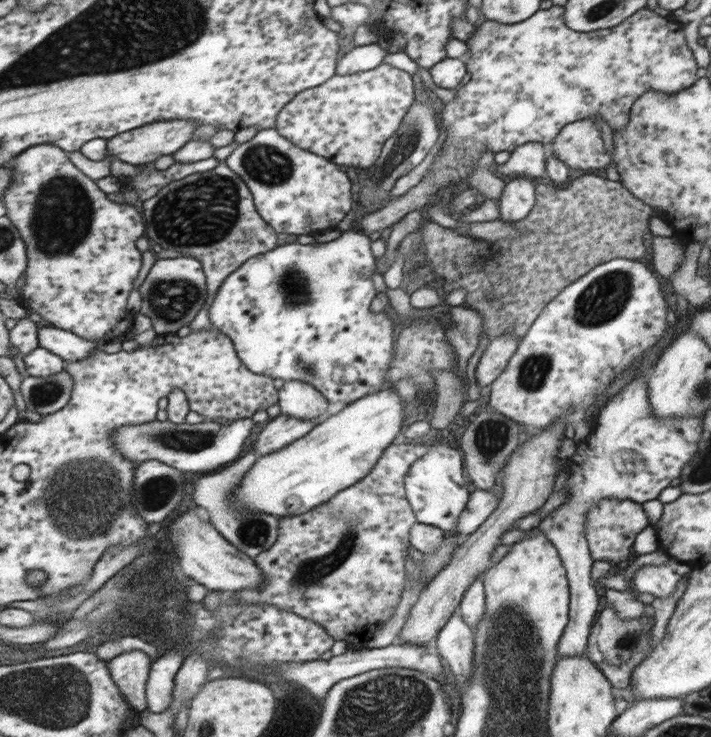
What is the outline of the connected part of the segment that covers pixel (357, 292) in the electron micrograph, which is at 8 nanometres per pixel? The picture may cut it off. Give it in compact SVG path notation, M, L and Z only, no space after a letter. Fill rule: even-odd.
M354 231L343 232L339 238L326 242L326 244L286 244L280 248L274 248L270 252L257 254L242 264L234 273L230 274L226 280L219 286L218 292L214 297L214 302L209 310L209 318L214 327L230 338L238 358L241 358L242 364L250 372L258 375L271 376L273 379L299 380L311 384L316 390L319 390L329 402L344 402L350 404L359 398L370 393L376 393L382 389L385 384L386 373L389 372L391 358L393 355L394 333L393 327L398 320L391 318L387 312L372 312L371 304L376 296L376 288L372 277L376 273L376 258L371 253L371 240L366 234L358 234Z

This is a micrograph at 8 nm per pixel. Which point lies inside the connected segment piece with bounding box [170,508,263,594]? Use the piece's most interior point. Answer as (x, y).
(205, 555)

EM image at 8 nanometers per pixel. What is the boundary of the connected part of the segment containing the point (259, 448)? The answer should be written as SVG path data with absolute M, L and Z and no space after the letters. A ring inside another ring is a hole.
M280 414L262 429L251 450L257 452L259 456L282 450L308 434L317 424L315 420L303 420L303 418Z

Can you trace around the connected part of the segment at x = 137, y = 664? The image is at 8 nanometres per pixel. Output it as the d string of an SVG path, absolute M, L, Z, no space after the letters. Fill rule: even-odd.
M131 650L107 660L112 680L126 703L139 713L146 711L145 687L151 663L150 656L140 650Z

